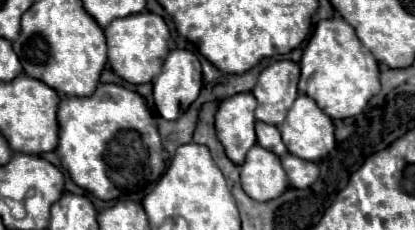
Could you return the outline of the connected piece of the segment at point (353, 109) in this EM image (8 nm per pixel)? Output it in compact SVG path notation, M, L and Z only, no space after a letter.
M341 16L321 20L315 26L299 64L299 92L311 96L317 106L321 106L321 110L325 110L325 114L331 118L357 116L367 106L369 98L381 90L377 60L359 42L353 26L349 26Z

